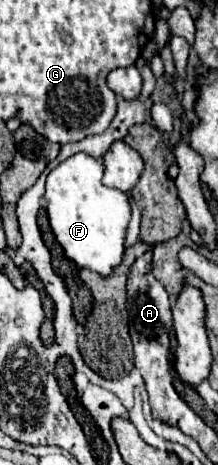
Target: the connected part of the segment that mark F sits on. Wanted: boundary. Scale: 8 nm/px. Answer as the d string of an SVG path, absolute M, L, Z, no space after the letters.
M75 153L47 175L47 215L65 257L81 269L109 277L121 263L125 231L131 219L129 197L101 183L103 163L85 153Z

